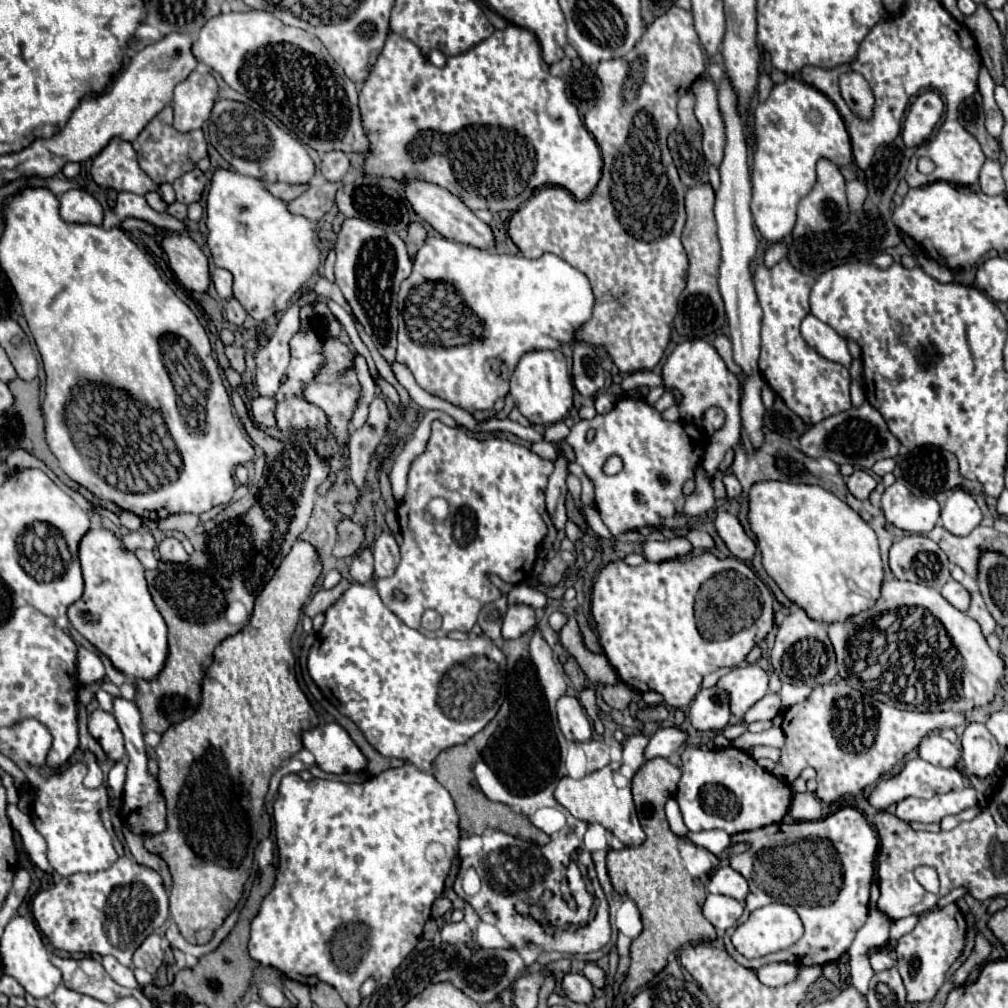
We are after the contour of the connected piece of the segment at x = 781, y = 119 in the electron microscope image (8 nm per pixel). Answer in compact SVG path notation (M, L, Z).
M798 79L774 85L770 97L756 107L754 133L758 145L752 167L752 215L760 233L776 243L792 233L798 201L816 183L816 163L828 159L840 169L852 163L850 137L834 103Z

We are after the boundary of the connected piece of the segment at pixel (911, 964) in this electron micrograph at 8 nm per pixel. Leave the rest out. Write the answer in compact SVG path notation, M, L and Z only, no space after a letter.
M950 903L940 911L924 913L920 923L908 935L898 939L896 967L904 979L908 1003L922 1003L934 999L934 995L938 993L948 975L948 969L964 949L964 935L966 935L966 919L960 913L960 909L954 903Z

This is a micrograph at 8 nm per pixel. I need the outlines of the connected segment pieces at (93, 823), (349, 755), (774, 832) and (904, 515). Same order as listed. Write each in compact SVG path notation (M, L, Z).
M28 747L26 753L22 753L16 763L22 767L26 773L28 781L36 789L36 799L34 799L34 827L36 831L46 839L48 843L48 861L50 865L62 875L68 877L78 871L88 871L96 873L102 869L108 869L116 859L116 851L112 847L112 839L106 833L98 811L108 809L108 791L106 787L98 789L86 789L82 785L82 779L86 777L86 765L84 763L74 763L70 765L64 773L60 775L50 775L50 777L40 777L38 769L30 769L28 765L22 765L22 757L28 757Z
M328 723L322 729L306 731L302 743L316 757L318 767L326 773L360 773L368 767L364 753L338 723Z
M844 807L820 821L802 823L776 823L756 831L736 833L732 841L748 841L752 847L746 853L732 855L730 865L750 883L744 915L738 925L752 913L754 907L762 907L764 901L790 905L804 923L802 939L780 953L772 953L760 959L746 959L733 947L730 937L724 937L726 951L744 967L762 967L776 961L792 965L824 965L840 959L856 931L868 917L868 897L872 885L874 857L878 839L864 815L852 807Z
M902 483L886 487L882 493L882 511L892 525L910 533L928 533L940 517L936 499L916 497Z

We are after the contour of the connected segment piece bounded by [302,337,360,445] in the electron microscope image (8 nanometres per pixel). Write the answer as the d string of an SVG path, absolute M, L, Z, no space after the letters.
M326 337L322 343L322 355L324 355L324 363L320 365L318 373L314 375L314 379L306 385L306 389L302 391L302 399L308 403L318 405L330 419L330 429L338 441L338 445L346 445L348 443L348 435L350 435L350 419L352 419L352 411L356 407L356 401L360 397L360 383L356 379L356 369L354 369L354 355L352 351L340 343L334 337Z

